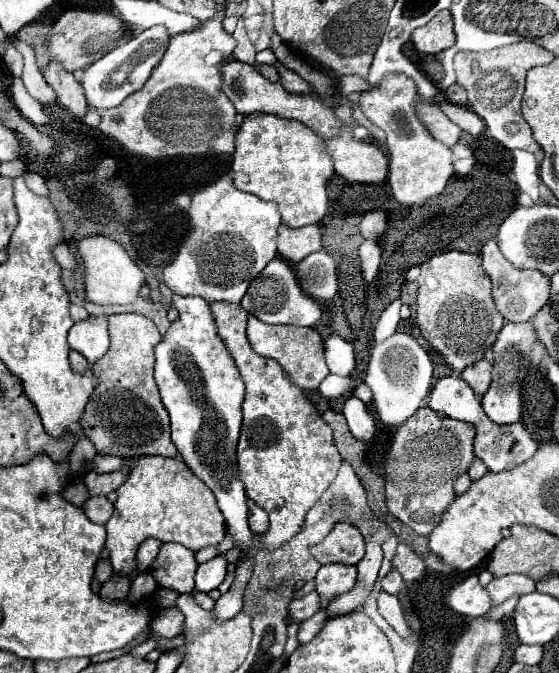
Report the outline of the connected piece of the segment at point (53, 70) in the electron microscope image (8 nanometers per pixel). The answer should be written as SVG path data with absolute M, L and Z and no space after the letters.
M51 59L47 63L47 67L43 69L43 75L47 79L47 83L55 89L57 93L57 99L63 107L67 107L73 115L77 117L83 117L87 113L87 101L85 101L85 95L83 95L83 87L81 83L75 79L73 73L65 71L59 61Z

